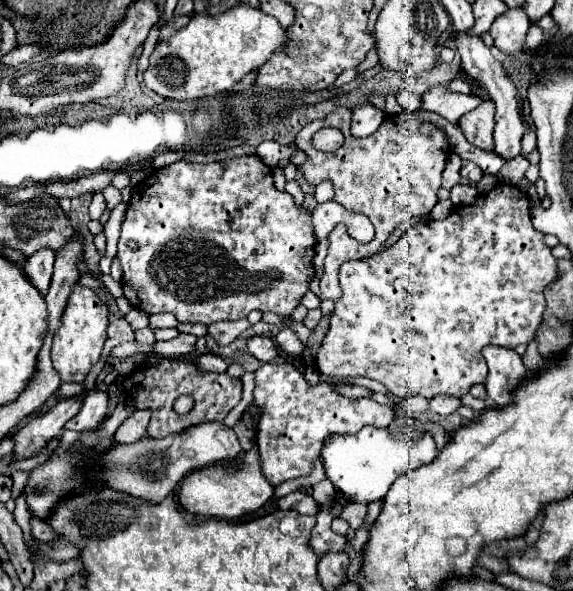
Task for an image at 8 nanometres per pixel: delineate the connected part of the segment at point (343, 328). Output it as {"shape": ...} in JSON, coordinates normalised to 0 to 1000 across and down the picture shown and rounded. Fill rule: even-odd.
{"shape":[[[867,311],[857,325],[839,328],[829,338],[829,345],[798,349],[773,372],[749,372],[745,379],[717,382],[686,416],[661,426],[658,433],[634,437],[634,440],[606,440],[602,447],[595,447],[592,477],[595,477],[599,501],[585,511],[585,528],[578,531],[574,562],[564,572],[564,582],[550,606],[553,623],[560,633],[592,636],[592,640],[640,636],[647,643],[668,646],[682,660],[682,667],[689,667],[696,673],[707,673],[714,667],[735,667],[742,673],[752,673],[759,667],[784,667],[784,670],[801,673],[801,670],[815,667],[825,650],[843,646],[850,640],[850,616],[846,616],[846,606],[839,602],[843,585],[864,582],[864,585],[899,589],[902,582],[920,582],[934,569],[934,562],[944,548],[944,538],[948,538],[948,525],[951,525],[948,491],[969,467],[972,467],[972,440],[962,430],[962,420],[951,413],[951,396],[937,393],[927,379],[923,335],[902,315]]]}

